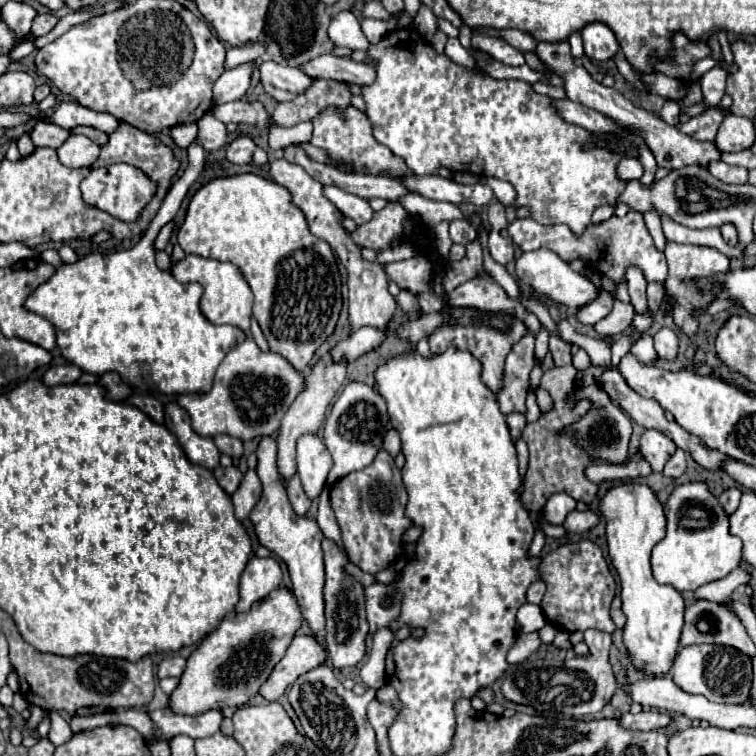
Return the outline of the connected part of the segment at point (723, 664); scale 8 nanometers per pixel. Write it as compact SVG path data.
M687 645L679 649L671 677L687 693L703 695L713 703L741 705L751 695L751 657L723 645Z

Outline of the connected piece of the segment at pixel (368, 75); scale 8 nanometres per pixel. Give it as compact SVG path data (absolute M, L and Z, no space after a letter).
M321 55L301 67L311 77L335 79L343 83L355 83L359 87L371 85L375 81L375 63L357 63L351 57Z

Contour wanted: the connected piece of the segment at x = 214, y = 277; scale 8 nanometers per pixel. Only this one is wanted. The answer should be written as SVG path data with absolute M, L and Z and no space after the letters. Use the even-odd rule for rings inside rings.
M185 255L177 265L173 263L169 273L179 281L179 283L201 283L205 293L201 297L201 311L203 315L215 323L227 323L235 325L243 331L249 331L249 321L251 321L251 305L253 305L253 293L249 283L243 279L243 273L239 267L227 261L217 261L217 259L205 259L201 255Z

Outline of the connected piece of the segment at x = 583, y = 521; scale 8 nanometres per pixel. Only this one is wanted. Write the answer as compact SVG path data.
M571 511L569 515L567 515L567 519L565 519L565 523L563 523L563 527L567 529L567 531L571 531L571 533L585 533L585 531L589 531L589 529L593 529L595 525L599 523L599 515L597 513L593 513L593 511L585 511L585 513L581 513L581 511Z

